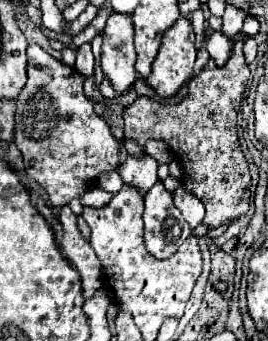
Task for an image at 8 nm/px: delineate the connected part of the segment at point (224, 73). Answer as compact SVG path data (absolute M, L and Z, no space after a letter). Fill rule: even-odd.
M237 41L225 67L217 67L215 61L209 59L203 71L189 81L187 97L183 101L163 105L149 97L139 97L123 113L125 137L135 139L141 147L145 147L149 139L165 141L171 147L183 169L181 183L205 205L205 223L209 227L221 227L239 219L249 209L251 175L237 137L237 111L249 77L251 73L243 57L243 41Z

